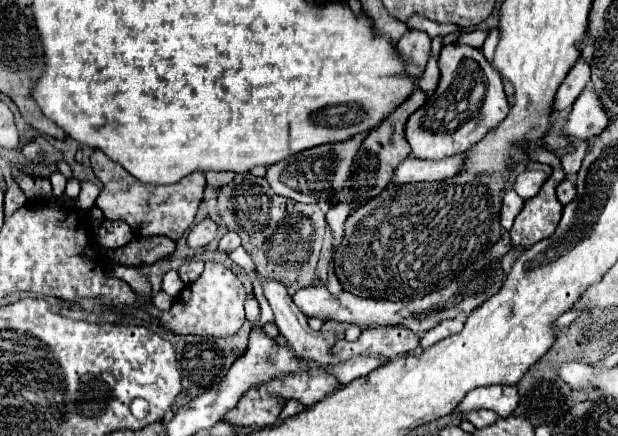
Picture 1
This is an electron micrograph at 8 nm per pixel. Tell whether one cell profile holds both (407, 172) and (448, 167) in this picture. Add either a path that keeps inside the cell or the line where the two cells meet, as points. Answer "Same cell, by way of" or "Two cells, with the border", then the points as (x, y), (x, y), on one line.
Same cell, by way of (427, 172)

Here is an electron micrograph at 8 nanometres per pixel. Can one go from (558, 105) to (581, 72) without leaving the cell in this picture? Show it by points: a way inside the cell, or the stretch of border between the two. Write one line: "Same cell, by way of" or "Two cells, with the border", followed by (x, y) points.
Same cell, by way of (571, 94)

